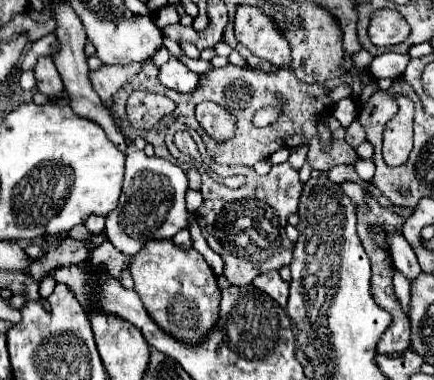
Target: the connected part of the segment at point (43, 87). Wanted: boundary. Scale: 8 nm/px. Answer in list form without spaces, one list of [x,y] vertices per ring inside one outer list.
[[[40,57],[36,61],[34,75],[36,75],[36,85],[38,85],[40,93],[50,95],[50,97],[58,97],[62,93],[64,85],[62,85],[62,79],[50,57]]]

